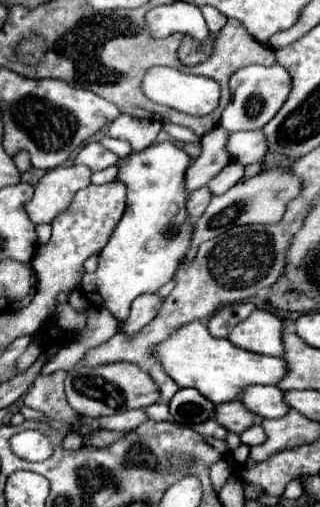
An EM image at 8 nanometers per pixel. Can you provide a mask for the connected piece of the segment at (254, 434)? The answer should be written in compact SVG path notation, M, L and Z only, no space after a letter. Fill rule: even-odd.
M257 424L257 426L253 426L253 430L245 430L245 434L241 434L241 442L247 446L257 446L257 444L265 442L263 428Z

